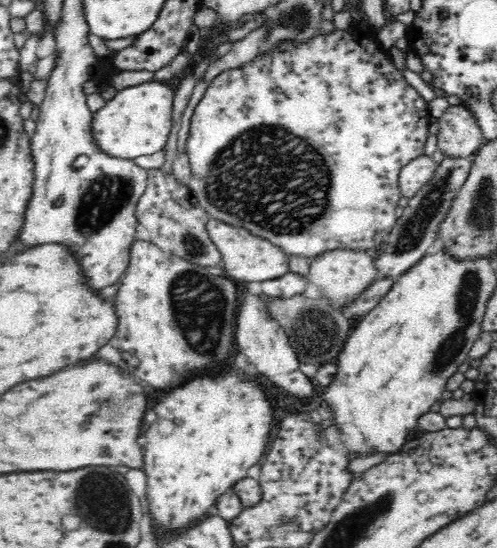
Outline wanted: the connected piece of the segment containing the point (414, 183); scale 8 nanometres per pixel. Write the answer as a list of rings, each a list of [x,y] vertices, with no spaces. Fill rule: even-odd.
[[[422,155],[414,158],[406,166],[402,167],[399,174],[399,187],[401,194],[409,199],[433,177],[438,163],[430,155]]]

